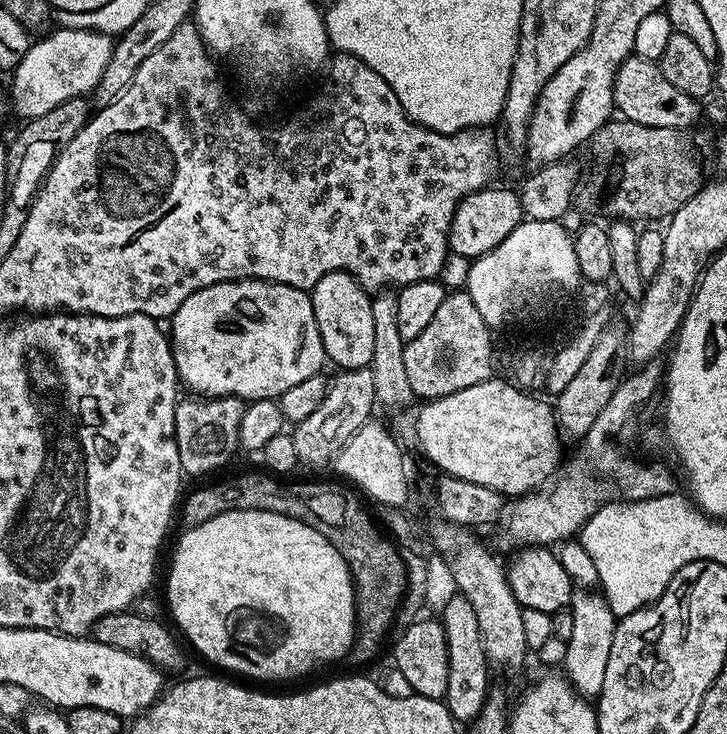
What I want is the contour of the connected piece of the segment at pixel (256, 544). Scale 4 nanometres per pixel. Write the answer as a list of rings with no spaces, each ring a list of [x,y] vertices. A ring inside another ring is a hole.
[[[241,506],[233,512],[218,514],[218,518],[210,518],[210,522],[202,522],[202,526],[184,530],[176,544],[172,565],[168,568],[168,608],[172,611],[177,626],[184,631],[183,639],[188,639],[210,663],[217,664],[228,672],[249,676],[252,680],[292,680],[295,676],[304,676],[307,672],[330,663],[331,660],[343,661],[352,649],[352,641],[356,639],[356,590],[352,587],[352,572],[342,554],[324,537],[319,528],[310,526],[283,510],[269,510],[264,506]]]

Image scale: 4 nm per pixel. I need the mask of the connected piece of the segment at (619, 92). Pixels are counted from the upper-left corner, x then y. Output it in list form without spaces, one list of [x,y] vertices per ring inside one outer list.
[[[635,54],[628,56],[626,62],[618,70],[614,78],[614,108],[623,119],[630,122],[638,122],[642,126],[654,126],[655,128],[678,128],[688,130],[688,127],[700,116],[701,101],[690,94],[682,94],[676,86],[670,86],[662,74],[659,63],[655,60],[647,60],[645,56]]]

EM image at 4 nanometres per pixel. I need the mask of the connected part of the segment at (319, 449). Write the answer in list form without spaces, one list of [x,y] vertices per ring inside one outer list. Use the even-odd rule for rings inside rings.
[[[369,367],[343,369],[335,374],[317,410],[293,427],[294,446],[297,447],[301,465],[320,466],[327,461],[329,463],[344,448],[349,438],[361,426],[369,423],[370,414],[376,408],[373,372]]]

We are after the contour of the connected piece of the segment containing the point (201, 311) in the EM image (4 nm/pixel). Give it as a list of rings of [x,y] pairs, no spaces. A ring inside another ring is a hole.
[[[247,279],[218,282],[214,286],[206,286],[194,294],[190,294],[190,298],[186,298],[186,302],[182,302],[182,306],[178,306],[178,310],[171,316],[171,320],[172,331],[170,333],[170,343],[172,345],[172,357],[176,363],[176,375],[181,385],[185,389],[189,388],[192,391],[189,393],[195,394],[200,398],[237,396],[237,398],[245,402],[276,400],[290,386],[298,386],[298,382],[306,382],[306,378],[317,375],[321,371],[320,367],[326,364],[322,338],[318,334],[318,322],[314,322],[312,297],[302,288],[286,286],[285,284],[272,284],[269,280]]]

